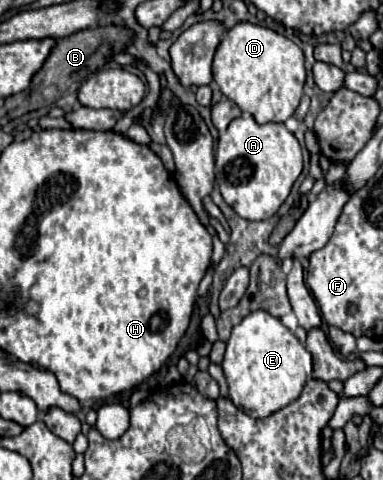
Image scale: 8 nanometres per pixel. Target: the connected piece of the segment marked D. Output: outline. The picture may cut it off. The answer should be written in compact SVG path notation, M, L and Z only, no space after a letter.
M241 21L223 35L215 51L213 81L225 97L229 97L241 111L251 113L259 125L269 121L283 123L295 113L303 96L305 57L303 51L285 35Z

